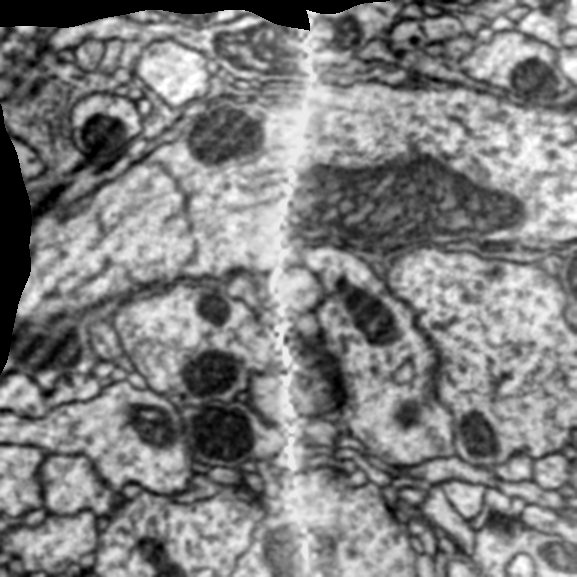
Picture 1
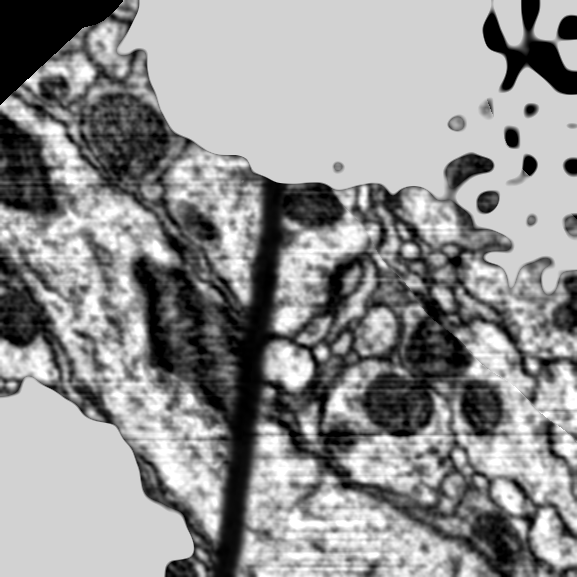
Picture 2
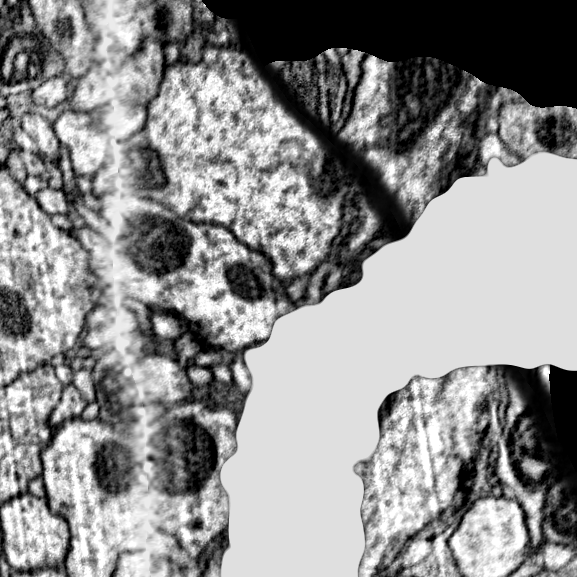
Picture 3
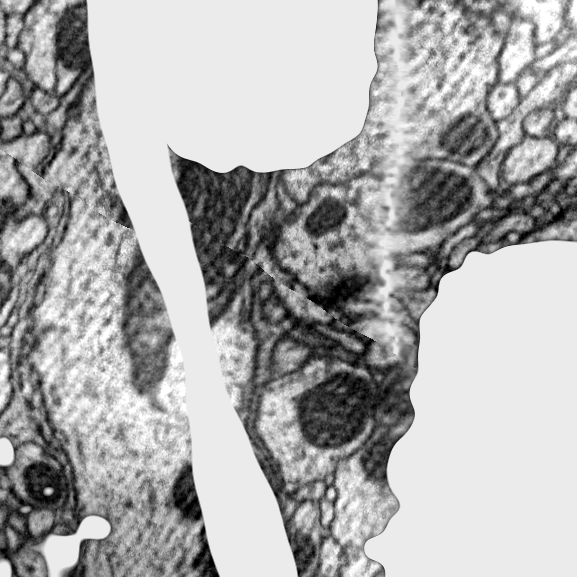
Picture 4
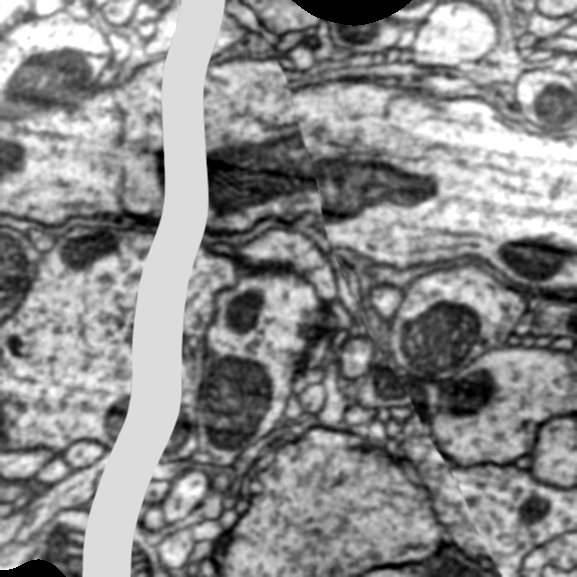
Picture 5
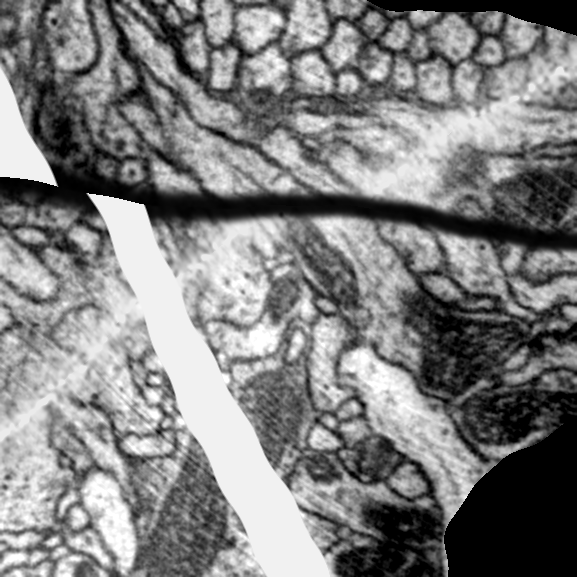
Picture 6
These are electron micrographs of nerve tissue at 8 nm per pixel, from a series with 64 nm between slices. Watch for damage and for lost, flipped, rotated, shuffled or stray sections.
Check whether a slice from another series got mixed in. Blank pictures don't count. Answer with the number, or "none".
6

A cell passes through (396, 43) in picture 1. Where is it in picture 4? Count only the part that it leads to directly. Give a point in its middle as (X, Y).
(13, 126)

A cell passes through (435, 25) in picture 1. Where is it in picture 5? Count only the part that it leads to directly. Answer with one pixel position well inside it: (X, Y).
(118, 14)

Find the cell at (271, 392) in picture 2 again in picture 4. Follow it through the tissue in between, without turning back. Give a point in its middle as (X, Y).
(277, 311)

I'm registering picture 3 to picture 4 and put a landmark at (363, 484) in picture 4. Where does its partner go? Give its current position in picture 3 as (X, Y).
(122, 490)

